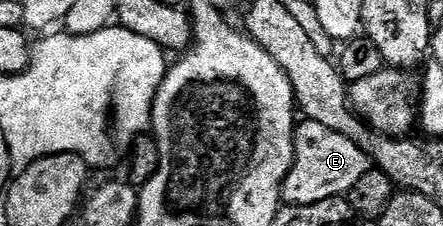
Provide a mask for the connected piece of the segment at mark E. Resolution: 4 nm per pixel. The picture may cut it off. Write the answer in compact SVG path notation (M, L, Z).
M310 121L300 124L293 131L293 158L290 169L283 176L282 202L300 207L354 192L358 181L369 169L369 156L356 143L349 141L349 137L333 133L333 129L325 129L325 125Z

